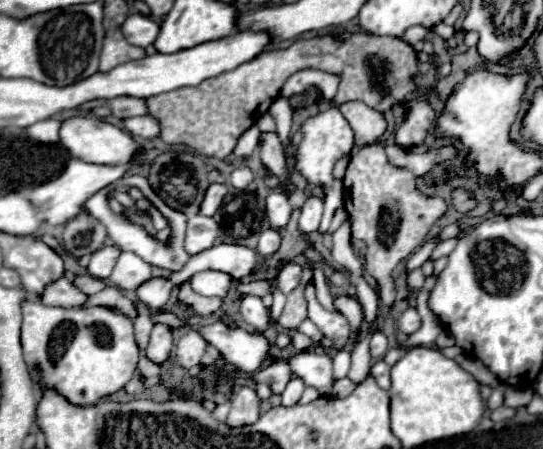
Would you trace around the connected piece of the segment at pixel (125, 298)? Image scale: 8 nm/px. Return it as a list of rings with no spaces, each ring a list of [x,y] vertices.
[[[105,287],[103,291],[89,295],[89,299],[87,299],[87,307],[109,307],[131,319],[137,317],[135,303],[137,303],[137,299],[133,297],[133,293],[123,291],[119,287]]]

